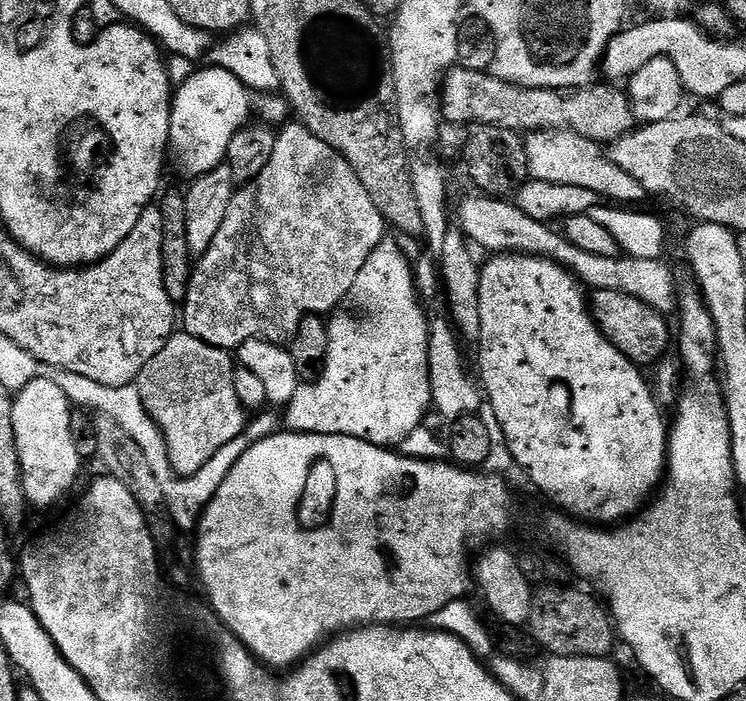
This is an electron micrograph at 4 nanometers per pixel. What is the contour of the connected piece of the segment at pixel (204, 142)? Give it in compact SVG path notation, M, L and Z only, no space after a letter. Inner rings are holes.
M204 66L201 72L193 71L192 77L175 89L172 100L168 144L175 168L196 179L222 164L230 140L251 119L253 96L253 90L230 70Z

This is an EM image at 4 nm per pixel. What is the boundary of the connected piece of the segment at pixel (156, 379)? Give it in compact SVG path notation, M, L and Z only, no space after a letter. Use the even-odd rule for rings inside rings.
M183 330L170 337L141 370L135 386L146 414L154 418L164 435L170 466L176 475L194 474L226 442L245 435L250 416L238 402L238 394L234 394L233 371L233 357L225 349L215 348Z

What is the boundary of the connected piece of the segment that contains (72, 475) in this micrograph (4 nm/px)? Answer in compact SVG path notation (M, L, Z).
M43 378L30 382L21 392L15 393L12 404L14 438L17 439L25 498L32 506L48 504L75 482L82 465L70 436L72 408L66 394L62 394L62 386Z

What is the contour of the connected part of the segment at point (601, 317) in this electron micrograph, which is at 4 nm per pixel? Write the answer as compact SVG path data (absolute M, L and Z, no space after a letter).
M595 289L590 296L590 311L600 333L608 339L626 358L630 358L637 366L652 364L656 366L665 359L668 347L674 344L674 328L668 325L669 317L665 313L654 310L654 306L646 306L642 298L634 298L634 294L622 294L618 290Z

